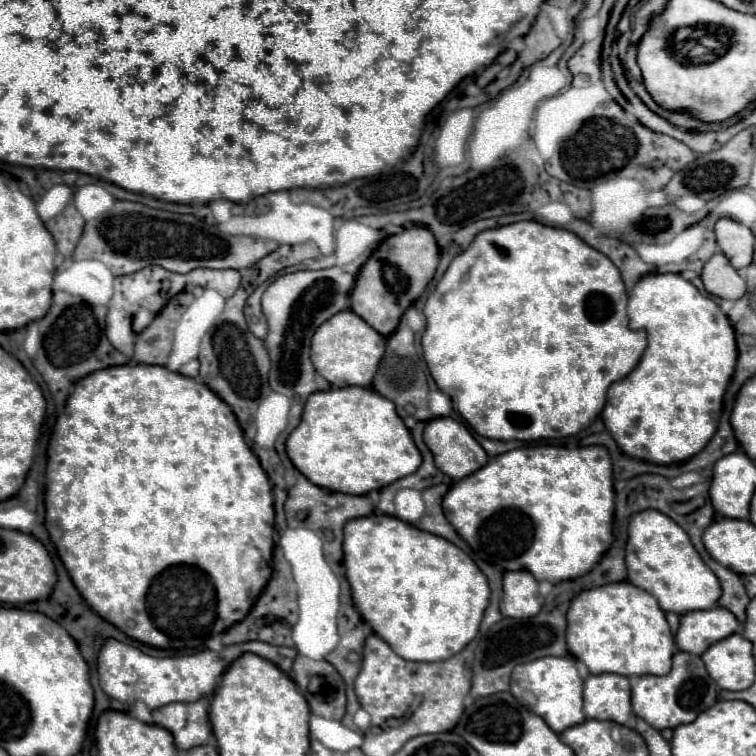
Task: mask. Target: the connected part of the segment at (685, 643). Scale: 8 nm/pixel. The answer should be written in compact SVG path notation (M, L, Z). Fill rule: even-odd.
M726 608L694 610L680 618L676 644L684 652L700 656L710 644L734 634L738 626L738 618Z

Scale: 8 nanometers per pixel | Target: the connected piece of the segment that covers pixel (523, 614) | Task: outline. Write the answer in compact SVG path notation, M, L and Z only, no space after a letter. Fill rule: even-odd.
M506 572L500 612L508 618L530 618L540 612L544 598L538 592L538 580L530 572Z

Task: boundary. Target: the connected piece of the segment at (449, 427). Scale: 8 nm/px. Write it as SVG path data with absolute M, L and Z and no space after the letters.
M434 418L434 420L426 422L424 440L426 440L426 446L434 452L438 470L442 470L452 480L460 480L464 476L468 476L470 472L476 472L478 468L482 468L488 462L484 448L474 440L470 430L454 418Z

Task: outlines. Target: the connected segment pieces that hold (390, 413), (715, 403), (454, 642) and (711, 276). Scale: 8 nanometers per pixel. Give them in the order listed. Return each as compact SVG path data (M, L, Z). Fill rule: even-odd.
M338 388L314 392L304 406L302 420L298 428L286 440L286 452L292 464L316 486L328 488L344 494L366 494L370 490L380 490L408 474L414 474L422 464L422 454L416 448L410 430L404 426L404 420L394 414L394 402L374 392L372 388Z
M646 274L640 278L628 298L628 318L632 330L648 332L648 346L632 374L610 386L602 420L628 456L664 466L680 464L698 454L718 428L720 404L738 358L734 328L718 304L702 296L700 290L680 274Z
M382 512L344 526L344 566L364 620L410 662L440 662L458 654L478 634L490 602L488 580L466 552Z
M714 254L702 270L702 282L706 292L726 298L726 300L738 300L746 294L746 282L738 274L738 270L732 268L730 260L724 254Z

